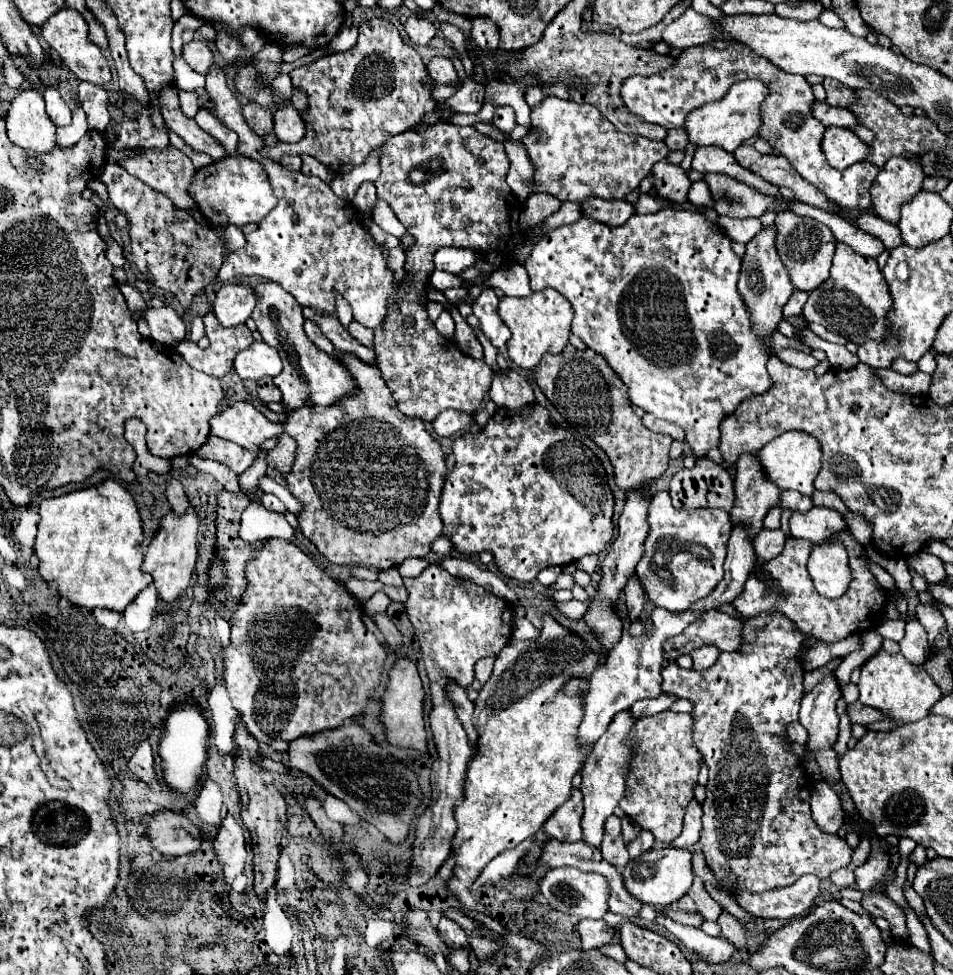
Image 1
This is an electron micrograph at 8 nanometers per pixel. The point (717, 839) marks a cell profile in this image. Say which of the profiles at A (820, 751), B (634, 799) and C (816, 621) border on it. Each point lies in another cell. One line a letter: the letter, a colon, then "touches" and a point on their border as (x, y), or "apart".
A: touches (799, 707)
B: touches (692, 737)
C: touches (784, 615)

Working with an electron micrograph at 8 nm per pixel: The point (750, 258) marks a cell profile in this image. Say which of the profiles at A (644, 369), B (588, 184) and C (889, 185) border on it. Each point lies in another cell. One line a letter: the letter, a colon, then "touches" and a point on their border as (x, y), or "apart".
A: touches (748, 312)
B: apart
C: apart

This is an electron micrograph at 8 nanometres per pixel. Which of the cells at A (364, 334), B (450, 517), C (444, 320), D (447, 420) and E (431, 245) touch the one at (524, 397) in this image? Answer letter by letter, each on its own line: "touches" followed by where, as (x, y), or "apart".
A: apart
B: touches (516, 408)
C: apart
D: apart
E: touches (492, 380)

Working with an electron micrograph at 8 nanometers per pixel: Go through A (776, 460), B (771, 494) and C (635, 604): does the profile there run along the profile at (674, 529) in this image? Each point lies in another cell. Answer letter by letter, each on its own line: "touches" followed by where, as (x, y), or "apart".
A: apart
B: touches (730, 519)
C: touches (640, 583)

